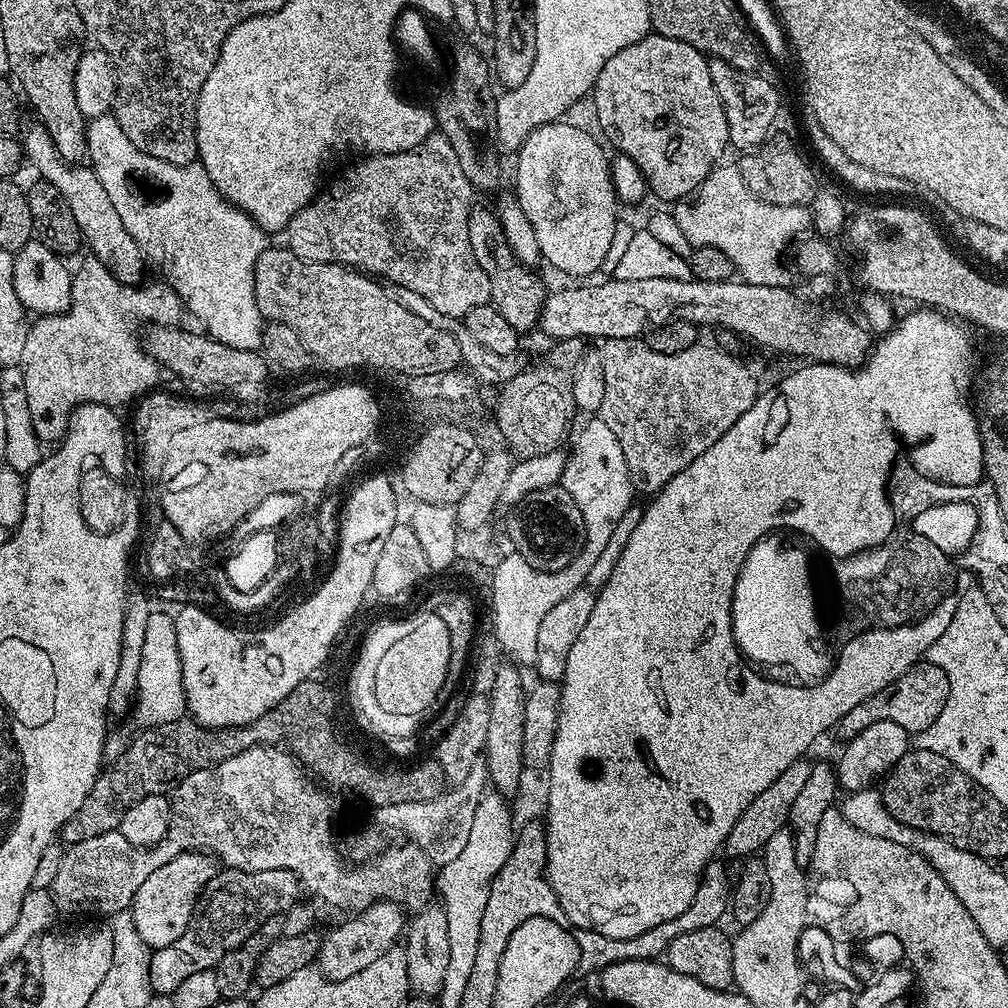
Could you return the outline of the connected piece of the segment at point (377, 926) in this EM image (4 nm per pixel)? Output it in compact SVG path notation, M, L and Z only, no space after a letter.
M379 900L377 904L372 904L359 913L358 918L348 918L352 920L344 920L329 936L325 935L320 942L320 955L318 957L318 968L323 975L329 980L345 980L354 974L358 974L362 970L366 970L366 966L370 966L370 962L378 962L378 958L382 958L391 948L397 947L399 938L406 928L406 912L400 905L395 904L392 900Z

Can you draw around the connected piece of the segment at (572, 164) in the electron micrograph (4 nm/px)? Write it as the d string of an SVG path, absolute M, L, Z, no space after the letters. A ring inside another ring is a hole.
M557 122L543 124L535 128L515 153L516 189L514 195L519 200L534 234L538 234L540 255L549 260L560 272L568 276L592 278L604 264L608 255L611 257L612 243L616 240L616 206L618 199L614 182L611 180L610 156L604 153L605 145L595 140L584 128L575 128L572 124Z

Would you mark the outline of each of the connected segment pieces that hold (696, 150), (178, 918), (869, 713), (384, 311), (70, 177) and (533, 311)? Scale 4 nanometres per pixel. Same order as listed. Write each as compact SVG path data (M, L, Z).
M649 34L641 36L638 42L634 42L630 46L626 46L622 50L618 50L618 54L614 54L614 58L610 58L610 62L606 62L606 66L602 66L602 74L598 74L596 85L592 87L590 93L590 101L596 107L596 120L600 123L600 128L604 131L603 139L609 145L613 144L615 151L619 155L630 158L634 165L638 166L638 170L644 175L647 187L650 189L651 195L656 195L660 200L672 200L671 202L679 202L685 198L691 197L703 182L711 174L713 168L717 167L720 155L724 151L729 151L728 127L726 126L726 114L722 110L722 102L718 98L718 90L714 90L714 78L710 78L710 66L708 65L709 57L703 52L699 52L694 46L690 46L686 42L678 42L669 36L657 36Z
M187 852L158 866L158 870L154 870L154 874L150 874L150 878L138 886L132 897L130 915L142 942L146 942L149 949L165 948L170 946L170 942L182 938L197 911L204 889L217 871L213 857L202 852Z
M921 662L913 666L902 678L898 678L891 688L884 688L878 694L866 698L866 702L858 702L850 714L841 718L836 725L835 735L841 736L841 741L847 742L854 739L862 730L874 726L874 722L898 722L902 730L915 734L926 730L938 714L942 714L942 706L946 706L946 698L950 694L950 682L946 674L938 666Z
M269 246L265 248L262 254L258 254L258 262L254 266L254 298L256 305L260 311L260 316L265 321L273 324L285 324L302 338L302 342L308 351L312 352L315 359L321 364L324 363L328 368L381 368L384 372L400 372L404 376L416 376L424 374L434 374L435 371L450 371L459 369L460 362L460 344L455 335L446 328L439 328L430 322L426 322L422 318L418 318L418 314L414 314L404 304L396 299L395 295L379 279L373 278L371 275L365 274L359 270L353 270L343 264L319 264L318 262L310 262L298 258L298 254L294 254L287 246Z
M39 122L33 124L33 128L29 132L27 129L22 136L22 152L27 163L29 160L40 171L37 173L43 179L58 186L70 210L74 210L74 222L78 222L83 243L92 251L89 253L95 259L101 260L123 284L139 285L145 279L146 257L136 239L130 234L130 230L122 226L122 218L118 218L118 210L114 210L114 202L110 202L110 194L106 194L106 186L98 182L98 174L91 167L84 168L85 166L67 164L58 154L43 124Z
M473 207L470 218L470 248L474 250L474 256L478 258L478 264L482 270L486 270L486 278L490 278L491 303L514 326L514 330L521 334L527 334L532 327L536 328L541 323L541 312L544 301L550 293L549 286L544 285L540 276L535 276L533 269L527 264L522 264L510 250L510 242L506 242L504 228L500 225L500 217L495 211L488 208Z

